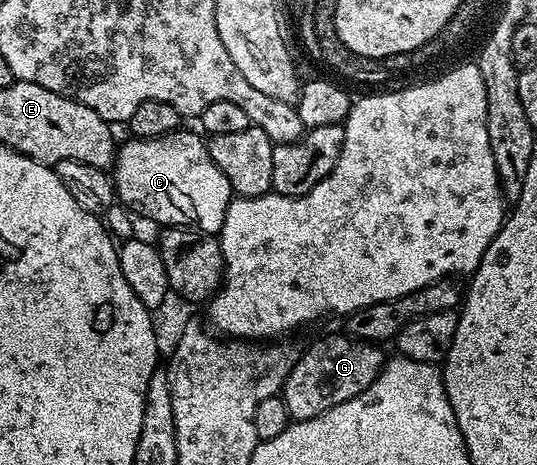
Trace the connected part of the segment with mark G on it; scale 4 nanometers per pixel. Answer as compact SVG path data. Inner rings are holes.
M347 334L324 336L296 357L296 364L284 379L282 395L286 410L293 421L309 420L327 408L338 406L362 394L384 369L386 356L377 345L366 340L354 340Z

